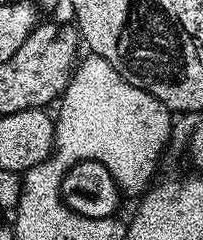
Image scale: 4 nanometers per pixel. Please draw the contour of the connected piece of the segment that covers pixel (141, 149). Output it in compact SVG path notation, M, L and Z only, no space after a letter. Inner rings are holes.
M91 53L85 57L75 65L57 107L54 151L48 161L59 171L65 172L78 162L96 160L104 164L108 172L112 172L112 180L116 180L123 195L141 196L155 181L158 157L166 142L171 141L171 111L156 100L156 96L124 80L124 76L120 76L120 72L116 72L108 60Z

